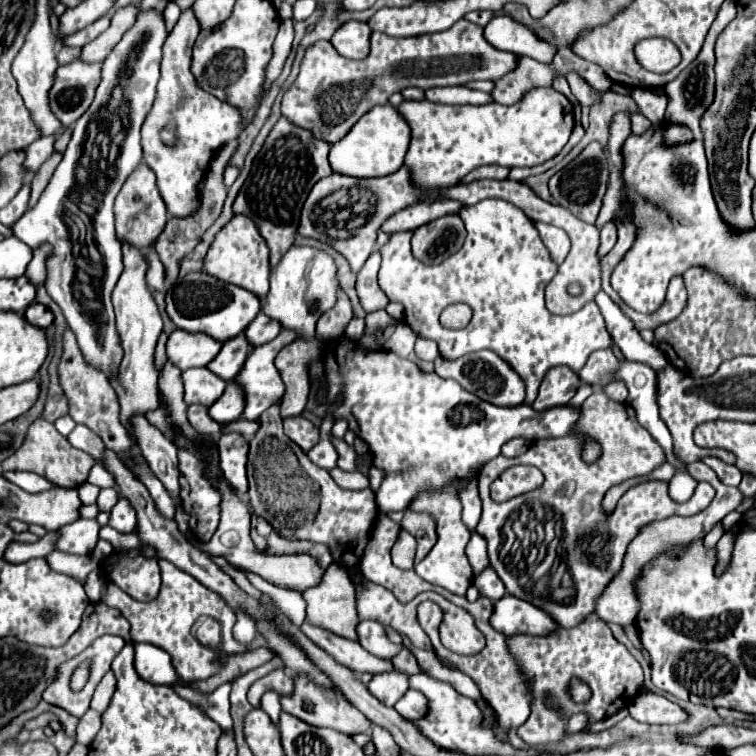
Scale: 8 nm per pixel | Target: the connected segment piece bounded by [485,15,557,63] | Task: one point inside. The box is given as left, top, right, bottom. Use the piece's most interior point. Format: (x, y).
(503, 32)

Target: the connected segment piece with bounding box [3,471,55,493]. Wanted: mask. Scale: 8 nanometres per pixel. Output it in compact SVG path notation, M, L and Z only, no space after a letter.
M9 471L9 473L3 473L3 477L15 485L19 485L25 491L31 491L31 493L39 493L39 491L55 487L45 477L41 477L37 473L29 473L29 471Z

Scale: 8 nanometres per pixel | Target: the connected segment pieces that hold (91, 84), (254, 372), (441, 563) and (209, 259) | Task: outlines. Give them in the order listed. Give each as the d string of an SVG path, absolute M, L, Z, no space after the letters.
M73 61L57 69L49 99L53 113L61 123L65 123L65 127L73 125L91 105L91 99L95 97L95 87L101 79L101 67L103 63L89 65L83 61Z
M281 331L271 343L265 343L265 345L259 345L251 351L249 359L245 361L245 367L243 371L239 373L239 377L235 377L235 381L239 381L243 387L245 387L245 399L247 399L247 405L245 405L245 419L259 419L263 415L263 411L267 411L267 407L273 407L275 403L281 405L283 401L283 395L285 395L285 383L275 367L275 357L277 353L293 343L295 339L299 339L299 335L295 335L295 331Z
M447 487L447 491L439 491L439 493L423 493L413 501L411 509L431 513L437 521L437 535L439 535L439 539L437 539L435 547L429 551L429 555L421 563L415 565L415 573L421 579L425 579L433 585L439 585L455 595L465 595L467 587L473 583L473 571L467 561L467 555L465 555L465 545L471 539L471 531L461 521L461 503L457 497L457 489Z
M233 215L233 219L215 235L215 241L209 247L205 257L205 273L225 281L249 289L259 299L263 299L269 291L269 247L255 223L247 215Z

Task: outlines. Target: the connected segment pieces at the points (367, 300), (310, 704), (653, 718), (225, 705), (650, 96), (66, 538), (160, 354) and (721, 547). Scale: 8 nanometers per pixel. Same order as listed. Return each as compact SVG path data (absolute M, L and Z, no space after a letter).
M379 251L371 253L371 257L365 261L363 269L357 274L357 295L359 295L361 305L367 313L377 311L377 309L385 309L385 305L389 303L387 295L383 295L383 291L377 283L377 271L379 271L381 260Z
M299 675L299 679L293 679L293 683L295 683L295 691L287 697L281 697L283 711L311 723L313 727L331 727L349 735L367 733L371 729L373 723L357 707L353 707L343 695L335 695L335 691L327 691L327 687L315 687L315 683L311 683L311 679L303 679L303 675Z
M637 695L627 707L629 715L641 723L651 725L677 725L687 721L687 711L663 695Z
M223 683L213 693L201 693L201 691L193 691L189 687L173 687L173 689L183 699L187 699L189 703L195 703L195 707L203 709L203 713L209 719L213 719L215 723L219 723L219 727L223 731L231 731L233 729L233 719L231 719L231 713L229 713L231 683Z
M635 89L631 95L637 101L637 107L643 115L647 115L647 119L651 123L661 123L665 109L667 109L667 95L655 95L649 89Z
M77 519L75 523L69 523L59 529L57 549L75 555L87 555L93 551L97 539L99 539L97 519Z
M162 331L161 335L159 336L156 349L155 349L155 367L159 373L161 372L161 369L163 368L163 365L167 361L166 357L166 341L168 339L168 336Z
M726 532L716 544L718 562L715 567L716 575L720 575L728 566L734 545L734 534Z

